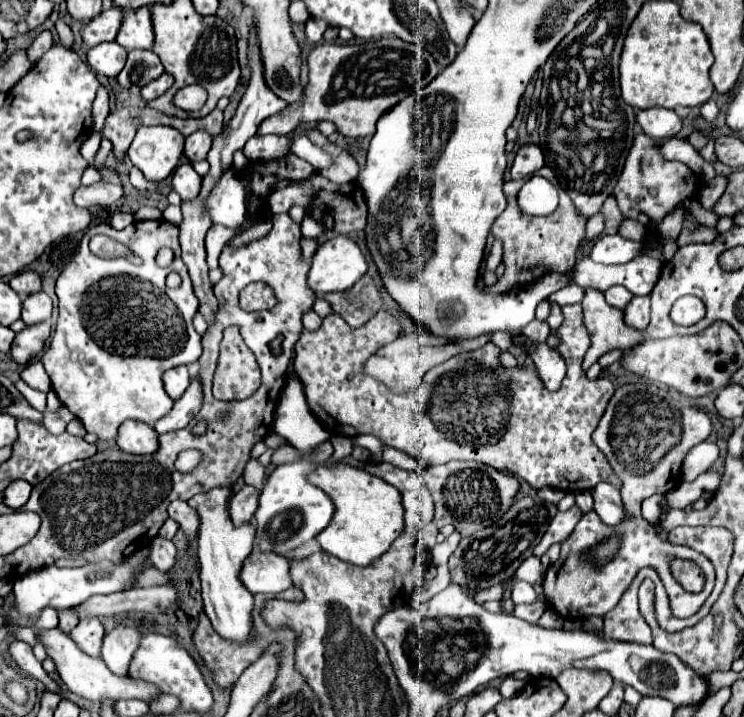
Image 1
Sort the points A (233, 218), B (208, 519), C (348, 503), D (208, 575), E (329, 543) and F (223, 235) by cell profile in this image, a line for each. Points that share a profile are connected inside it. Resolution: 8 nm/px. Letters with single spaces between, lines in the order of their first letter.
A
B D
C E
F

